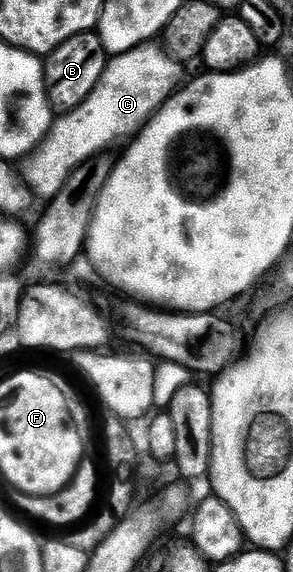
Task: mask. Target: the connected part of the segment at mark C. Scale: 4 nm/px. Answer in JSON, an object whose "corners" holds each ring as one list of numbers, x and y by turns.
{"corners":[[154,45,136,46,125,54,115,55,102,72,102,80,98,80,94,92,90,92,90,96,86,96,86,100,78,104,78,108,61,113,53,121,52,128,44,141,23,163,25,166,24,170,22,169,22,177,35,195,40,197,41,194,44,200,52,199,66,184,68,177,84,162,91,162,97,156,103,155,100,153,110,149,115,142,127,143,135,138,147,126,148,121,156,115,157,110,161,110,164,103,176,93,178,89,176,81,180,78,181,67,168,54,165,54,159,45]]}

